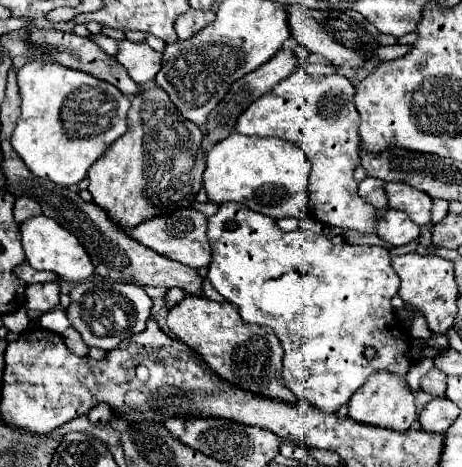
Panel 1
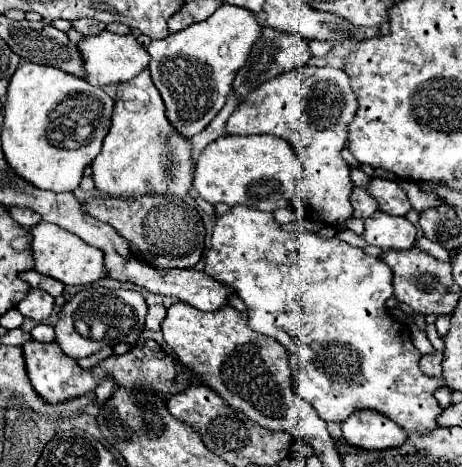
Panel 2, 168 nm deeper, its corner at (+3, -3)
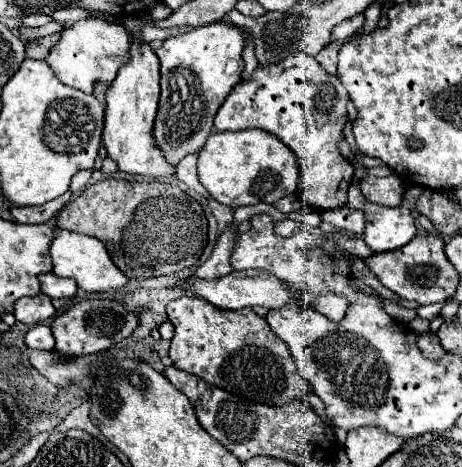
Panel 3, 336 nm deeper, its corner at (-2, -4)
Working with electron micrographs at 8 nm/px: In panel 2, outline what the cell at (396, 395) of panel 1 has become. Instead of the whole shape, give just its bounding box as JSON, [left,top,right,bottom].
[342,411,408,451]

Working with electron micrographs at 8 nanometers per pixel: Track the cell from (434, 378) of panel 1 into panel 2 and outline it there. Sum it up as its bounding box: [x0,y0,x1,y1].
[419,350,443,377]

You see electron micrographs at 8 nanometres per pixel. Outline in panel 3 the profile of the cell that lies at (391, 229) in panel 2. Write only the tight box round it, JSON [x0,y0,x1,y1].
[347,179,423,252]

